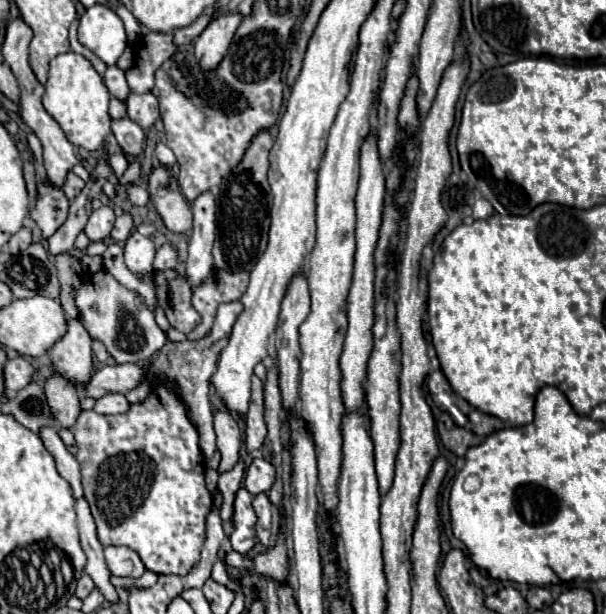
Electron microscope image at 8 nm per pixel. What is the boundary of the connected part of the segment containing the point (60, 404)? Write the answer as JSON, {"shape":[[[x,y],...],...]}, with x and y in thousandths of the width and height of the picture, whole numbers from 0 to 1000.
{"shape":[[[87,611],[74,624],[74,647],[78,647],[78,660],[84,666],[87,682],[101,695],[117,699],[134,673],[127,630],[120,624],[107,621],[101,611]]]}

